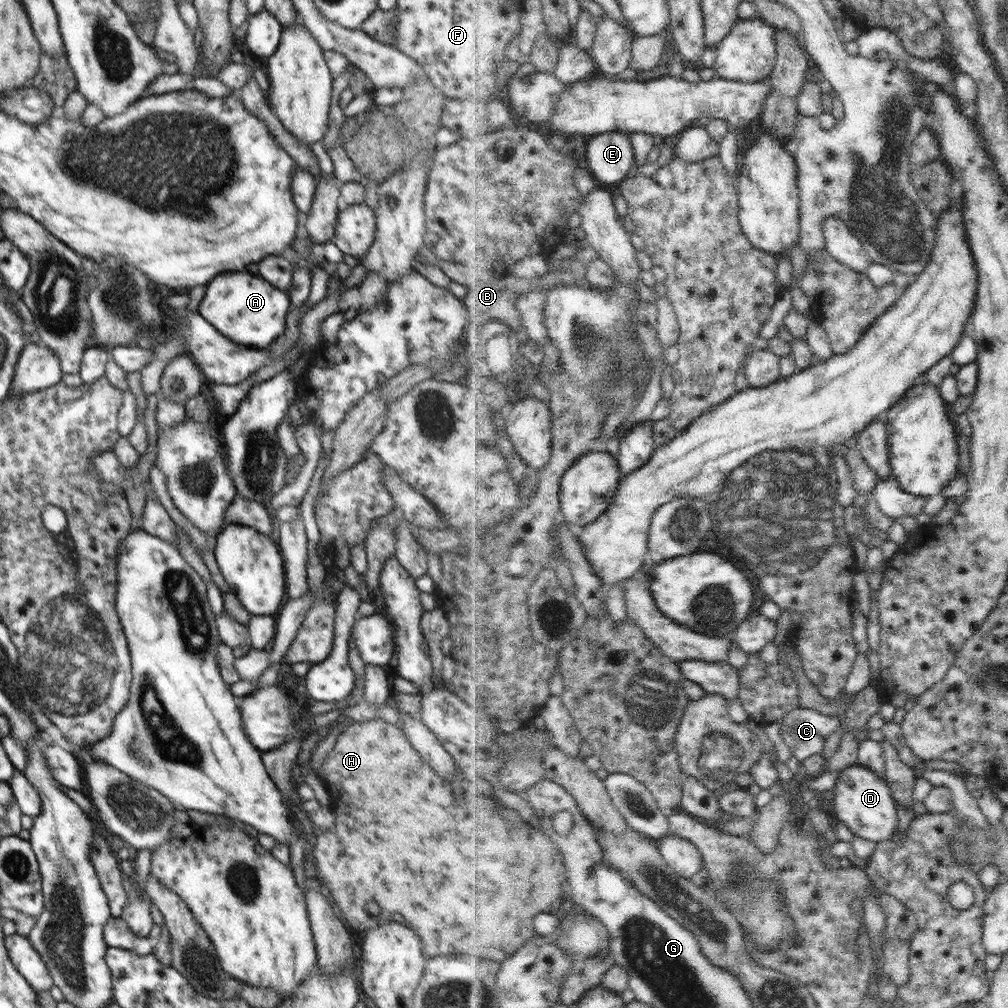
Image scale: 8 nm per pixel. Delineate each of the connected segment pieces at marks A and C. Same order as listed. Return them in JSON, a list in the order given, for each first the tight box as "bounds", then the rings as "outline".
[{"bounds":[197,270,292,349],"outline":[[[245,270],[220,274],[209,281],[197,312],[232,342],[260,349],[269,348],[283,334],[285,320],[291,309],[292,304],[286,292]]]},{"bounds":[780,707,843,762],"outline":[[[800,707],[785,716],[780,733],[801,762],[814,754],[823,755],[828,738],[840,730],[841,724],[843,721],[838,715],[826,715],[820,710]]]}]

